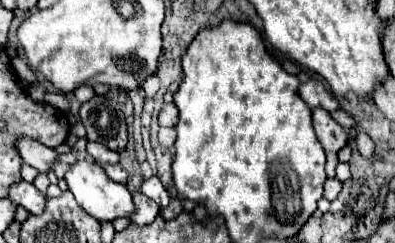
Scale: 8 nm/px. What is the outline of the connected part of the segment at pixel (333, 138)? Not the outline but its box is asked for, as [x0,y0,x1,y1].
[312,108,348,178]

